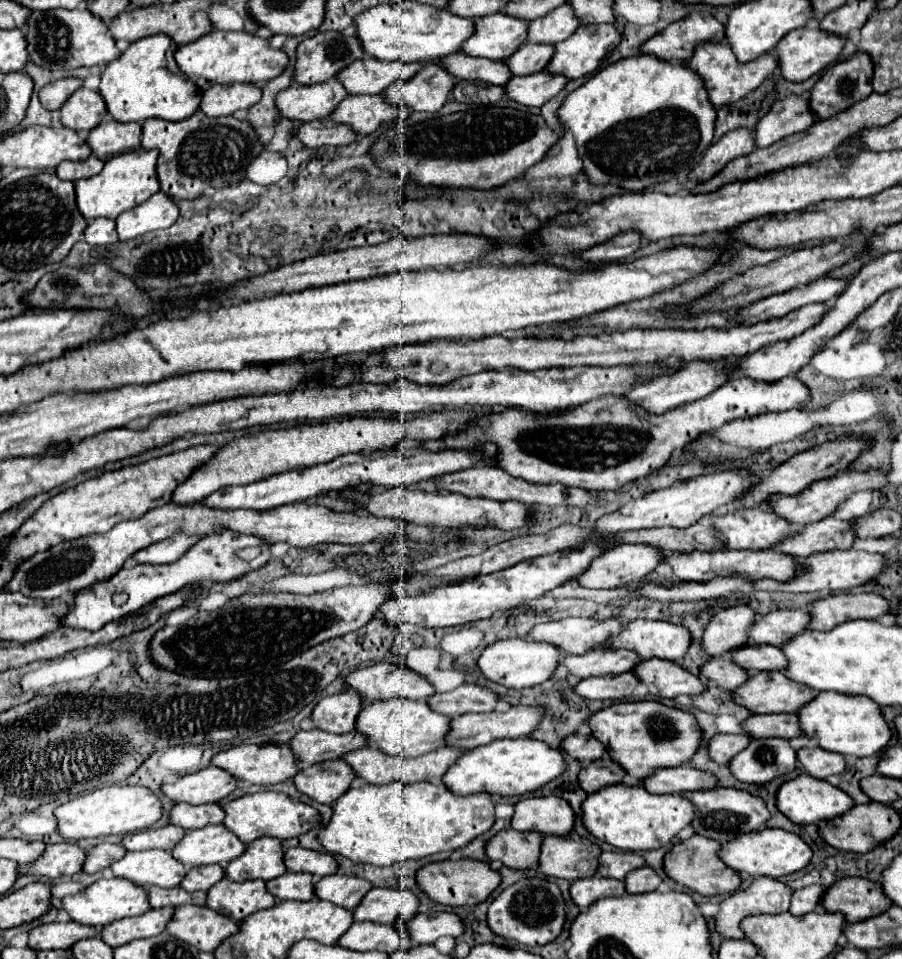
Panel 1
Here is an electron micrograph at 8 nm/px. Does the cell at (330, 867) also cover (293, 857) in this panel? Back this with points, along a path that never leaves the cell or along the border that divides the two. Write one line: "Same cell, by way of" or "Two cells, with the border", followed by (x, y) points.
Same cell, by way of (298, 853)

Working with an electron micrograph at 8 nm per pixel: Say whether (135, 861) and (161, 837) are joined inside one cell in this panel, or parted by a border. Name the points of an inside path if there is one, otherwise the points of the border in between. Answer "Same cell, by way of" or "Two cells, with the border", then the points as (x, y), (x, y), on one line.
Two cells, with the border (127, 851), (158, 849), (161, 851), (171, 852)

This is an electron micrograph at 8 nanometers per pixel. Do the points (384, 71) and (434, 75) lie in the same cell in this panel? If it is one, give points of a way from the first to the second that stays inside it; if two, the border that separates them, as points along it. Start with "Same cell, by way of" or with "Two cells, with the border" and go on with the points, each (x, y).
Two cells, with the border (382, 95), (384, 93), (384, 90), (386, 90), (388, 86), (395, 84), (397, 81), (412, 78), (414, 74), (417, 74), (423, 68), (424, 64)

